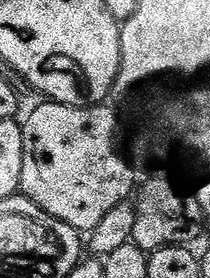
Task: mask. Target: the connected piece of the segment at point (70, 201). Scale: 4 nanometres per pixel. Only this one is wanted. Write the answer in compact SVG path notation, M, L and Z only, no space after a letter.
M55 102L40 103L44 104L38 105L37 108L29 114L28 121L23 121L22 124L24 129L24 145L22 146L20 192L31 198L38 206L42 206L42 210L46 210L46 214L58 218L58 222L66 222L66 226L76 229L76 231L81 234L90 234L94 230L94 226L98 226L98 222L102 222L102 218L106 218L106 214L110 214L110 210L114 210L114 206L125 203L134 192L134 184L132 188L132 168L124 161L124 156L120 153L119 146L116 145L116 116L108 109L108 106L79 108L78 106L57 104Z

